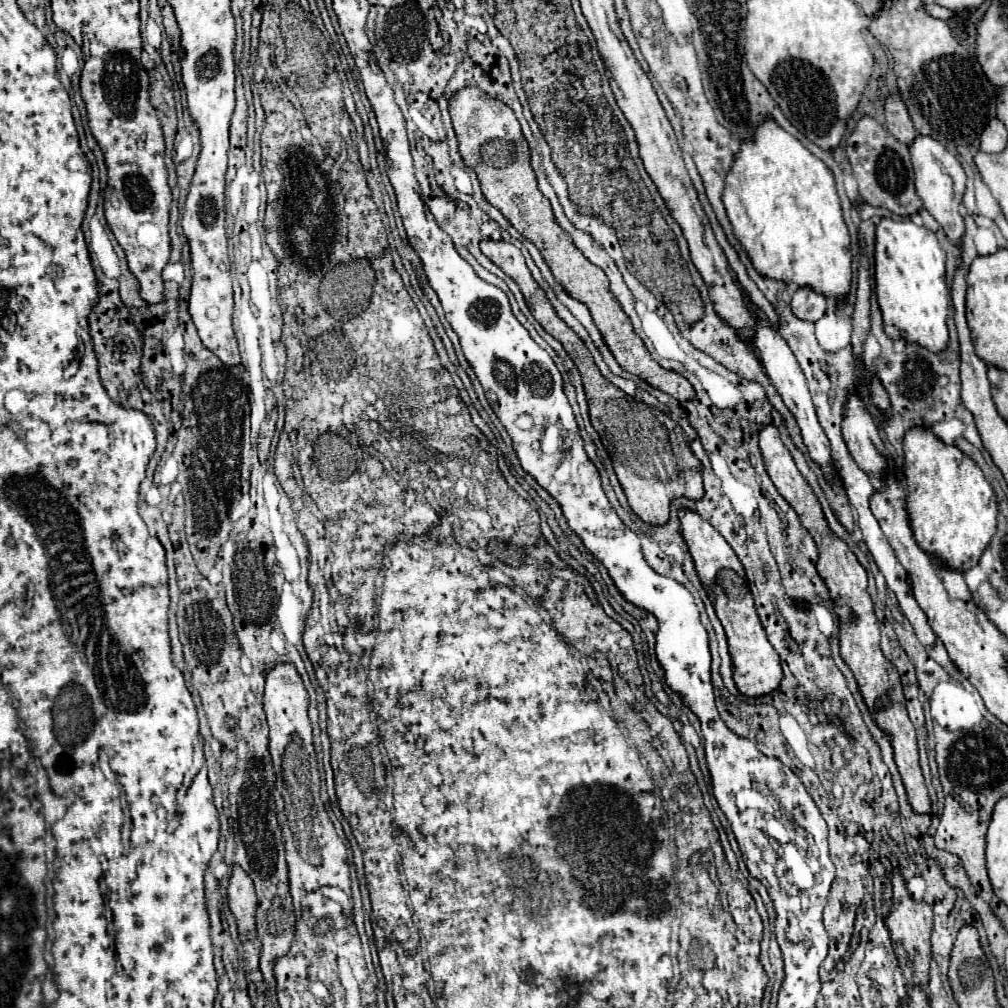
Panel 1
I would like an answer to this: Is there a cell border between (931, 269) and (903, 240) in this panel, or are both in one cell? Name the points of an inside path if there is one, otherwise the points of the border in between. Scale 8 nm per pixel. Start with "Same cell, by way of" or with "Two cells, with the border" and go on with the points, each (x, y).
Same cell, by way of (920, 251)

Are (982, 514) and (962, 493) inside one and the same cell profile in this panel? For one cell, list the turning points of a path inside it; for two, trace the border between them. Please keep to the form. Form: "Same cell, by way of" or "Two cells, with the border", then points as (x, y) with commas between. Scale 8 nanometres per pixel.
Same cell, by way of (976, 502)

